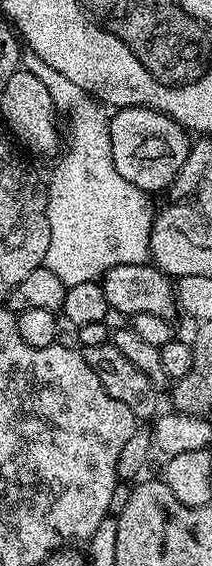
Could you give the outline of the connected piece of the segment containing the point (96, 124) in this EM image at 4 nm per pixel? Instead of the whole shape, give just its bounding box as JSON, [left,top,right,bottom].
[22,53,154,288]

